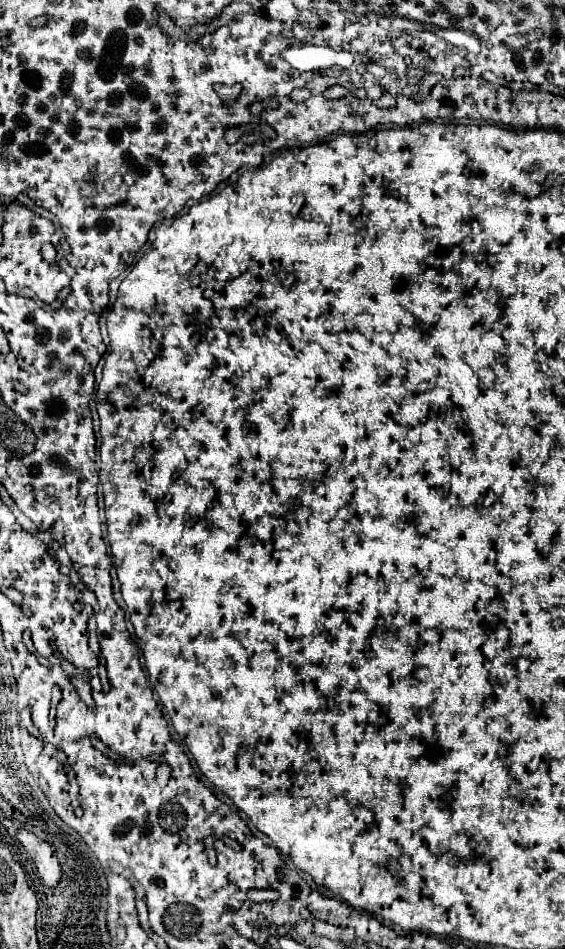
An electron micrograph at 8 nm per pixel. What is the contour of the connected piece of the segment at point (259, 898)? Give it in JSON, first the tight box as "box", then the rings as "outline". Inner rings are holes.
{"box":[247,889,279,902],"outline":[[[251,889],[247,892],[247,898],[254,902],[274,901],[279,898],[279,893],[272,889],[257,890]]]}

